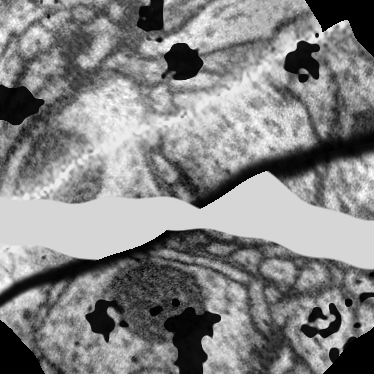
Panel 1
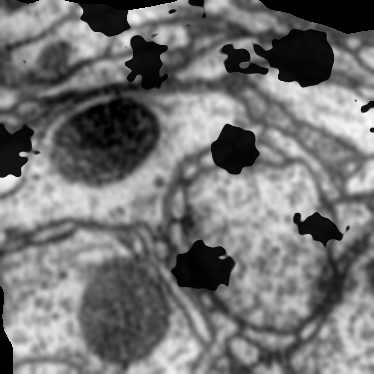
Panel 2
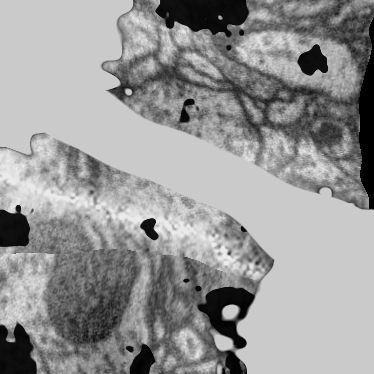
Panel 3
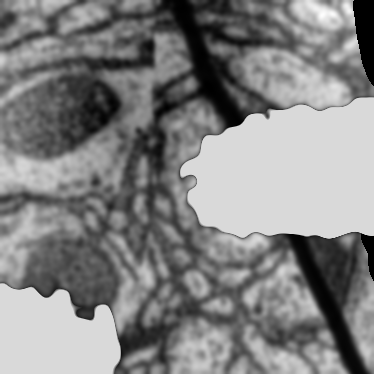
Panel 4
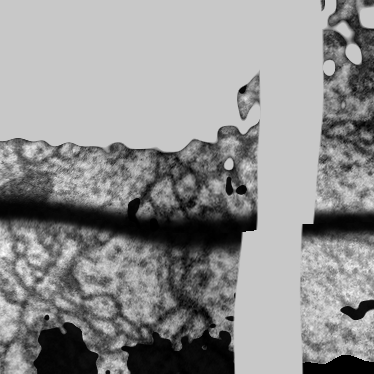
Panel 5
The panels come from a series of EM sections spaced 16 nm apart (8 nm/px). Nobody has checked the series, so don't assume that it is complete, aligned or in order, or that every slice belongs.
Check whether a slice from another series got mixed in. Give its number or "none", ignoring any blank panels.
5

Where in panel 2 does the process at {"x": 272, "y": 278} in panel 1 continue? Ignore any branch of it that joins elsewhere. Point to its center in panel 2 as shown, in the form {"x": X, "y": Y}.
{"x": 248, "y": 355}

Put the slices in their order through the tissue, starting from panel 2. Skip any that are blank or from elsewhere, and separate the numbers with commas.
2, 1, 4, 3

